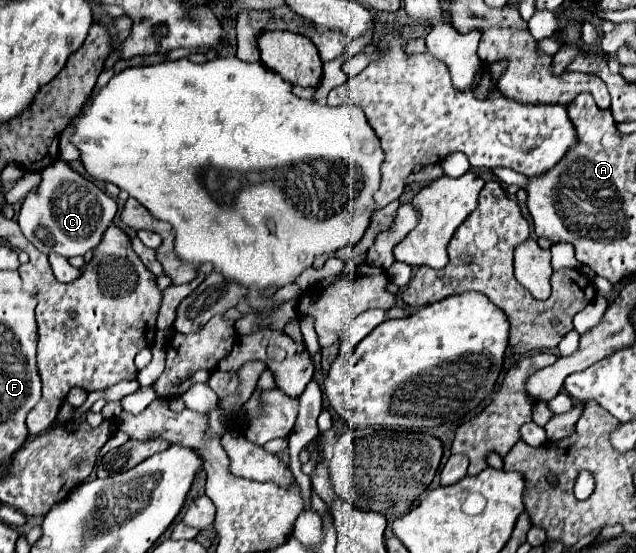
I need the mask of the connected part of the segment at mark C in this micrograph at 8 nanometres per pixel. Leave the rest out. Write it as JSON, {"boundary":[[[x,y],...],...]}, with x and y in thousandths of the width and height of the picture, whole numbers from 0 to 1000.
{"boundary":[[[91,288],[66,309],[66,331],[60,342],[41,353],[28,389],[28,407],[41,432],[66,458],[116,465],[135,461],[157,439],[160,421],[182,389],[182,378],[182,363],[167,345],[119,313],[104,291]]]}

